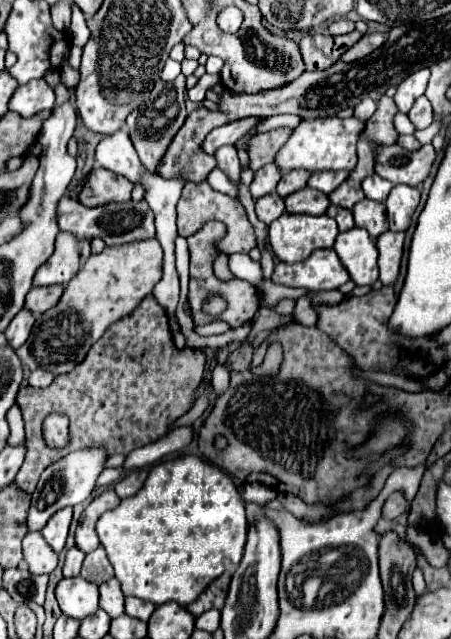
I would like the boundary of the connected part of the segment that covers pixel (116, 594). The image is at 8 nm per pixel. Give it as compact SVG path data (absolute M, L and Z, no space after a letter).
M110 579L100 585L100 607L114 619L124 613L124 593L118 579Z

